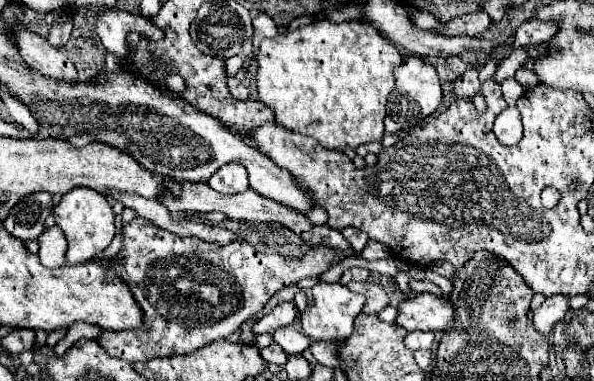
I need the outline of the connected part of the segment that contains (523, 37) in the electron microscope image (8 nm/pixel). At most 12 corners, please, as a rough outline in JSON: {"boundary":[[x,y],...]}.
{"boundary":[[525,21],[509,55],[523,65],[527,47],[551,39],[555,23]]}

